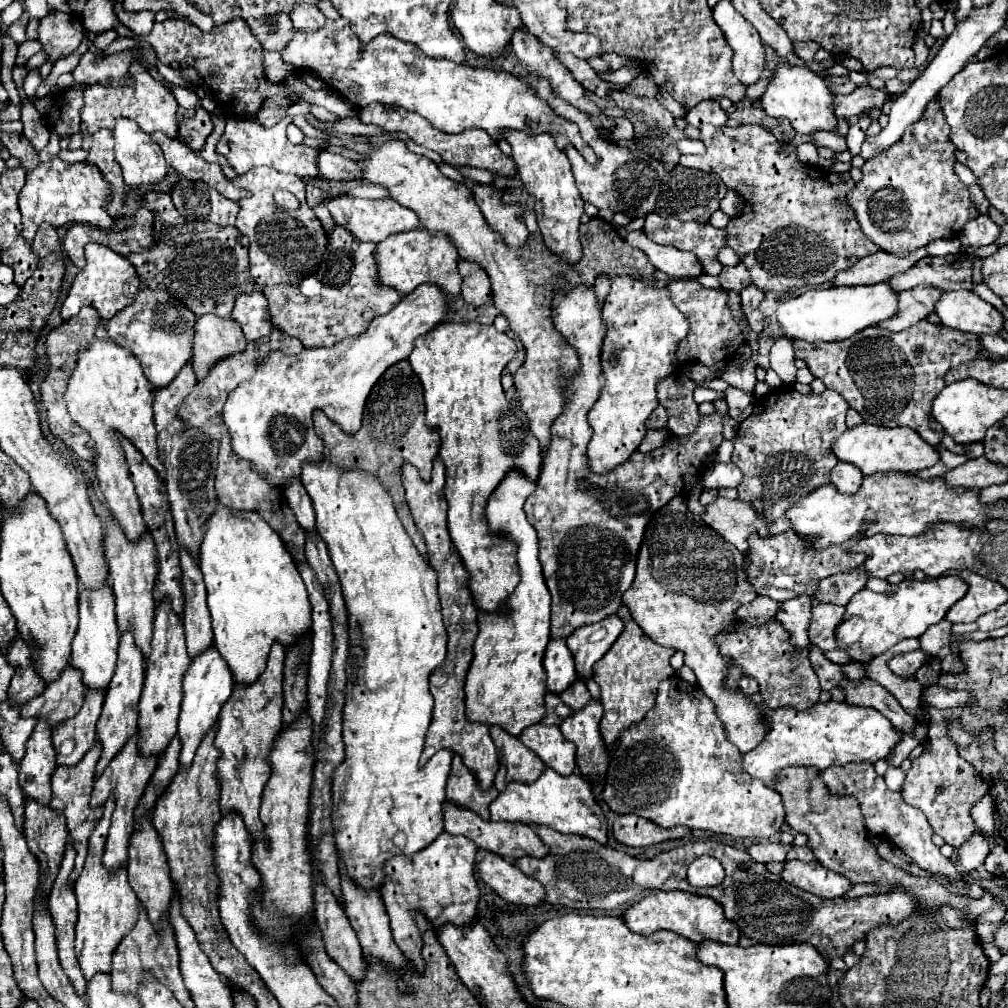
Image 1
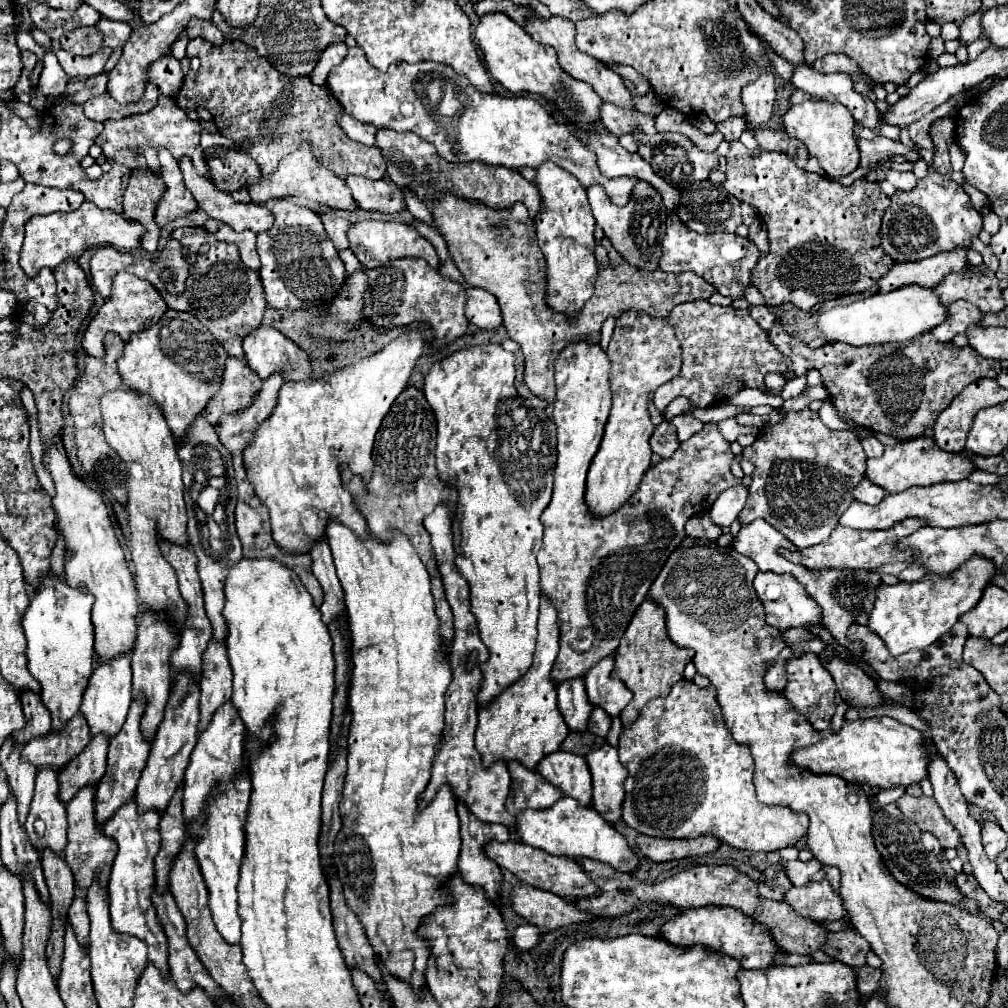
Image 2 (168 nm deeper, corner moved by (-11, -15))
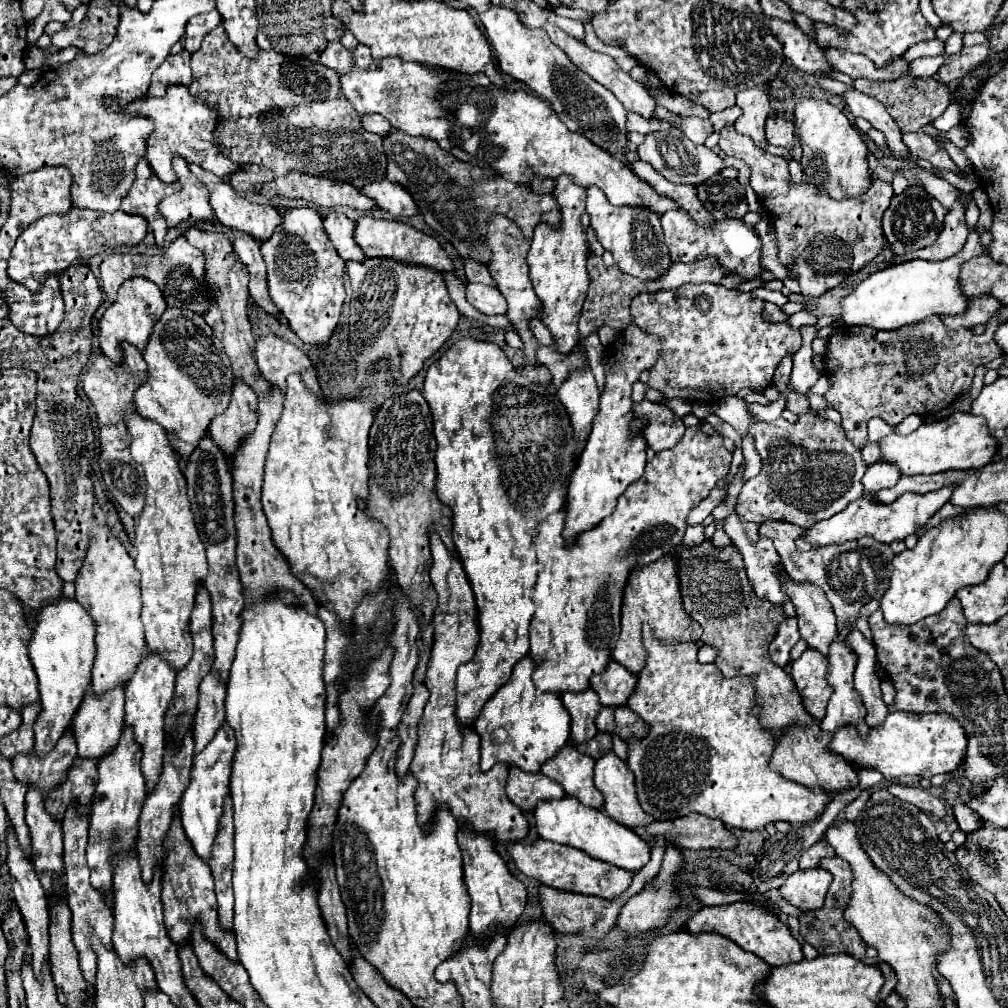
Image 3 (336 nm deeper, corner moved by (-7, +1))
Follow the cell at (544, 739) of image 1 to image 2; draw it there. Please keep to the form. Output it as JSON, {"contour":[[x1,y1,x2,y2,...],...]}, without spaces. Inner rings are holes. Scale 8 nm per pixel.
{"contour":[[551,752,537,764,537,772,561,788,563,794,579,800,583,806,591,804,591,774,585,756,571,752]]}

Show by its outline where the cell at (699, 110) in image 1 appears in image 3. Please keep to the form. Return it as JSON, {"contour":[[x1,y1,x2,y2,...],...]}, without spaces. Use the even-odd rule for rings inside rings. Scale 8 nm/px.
{"contour":[[731,106,731,108,727,108,727,110,713,112,713,114,709,116,709,120,711,120,711,124,713,124,715,130,721,130,721,128,725,128,725,126,733,126,739,116,741,116,739,106]]}

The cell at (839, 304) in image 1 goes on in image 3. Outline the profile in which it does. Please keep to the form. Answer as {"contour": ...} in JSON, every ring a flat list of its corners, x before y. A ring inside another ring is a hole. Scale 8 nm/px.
{"contour":[[971,232,963,250,947,260,927,262,909,260,887,266,863,280,847,298,841,300,841,320,847,326,871,326,877,330,895,330,905,324,915,324,931,314,937,316,959,316,967,310,967,296,961,290,961,266,975,256,985,252,977,232]]}

